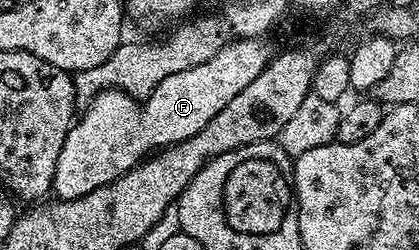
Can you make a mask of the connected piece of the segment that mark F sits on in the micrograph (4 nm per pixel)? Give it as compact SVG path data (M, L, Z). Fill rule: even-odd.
M264 37L238 39L226 44L225 47L220 47L218 53L210 57L210 61L174 73L166 81L158 84L143 101L133 99L124 91L115 89L99 91L95 97L87 100L85 107L88 108L85 111L83 108L82 114L73 122L62 145L62 153L58 153L58 165L54 169L52 182L55 198L77 199L89 195L94 189L121 179L149 153L194 137L194 133L206 129L206 125L210 125L210 121L214 121L214 117L218 117L218 113L222 113L222 109L226 109L226 105L230 105L230 101L234 101L234 97L242 93L242 89L246 89L246 85L250 85L254 77L258 77L258 73L265 71L269 62L268 43Z

